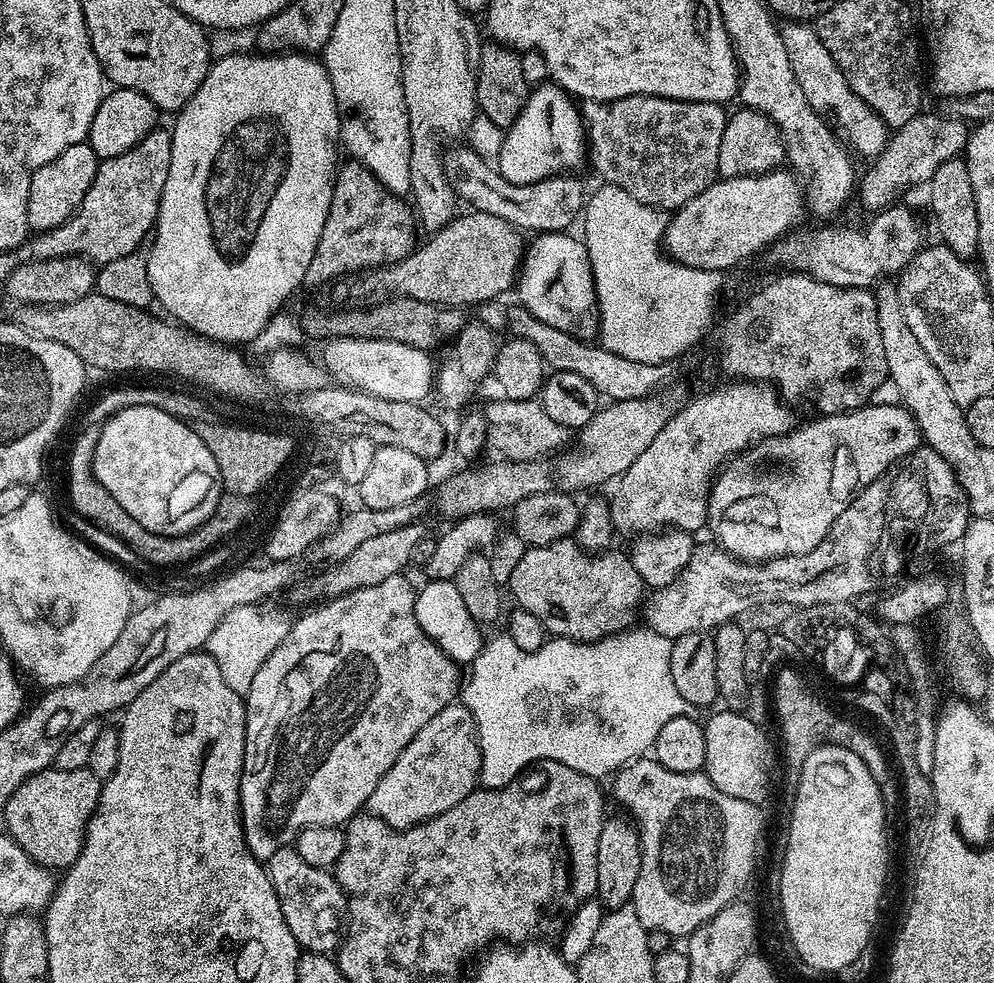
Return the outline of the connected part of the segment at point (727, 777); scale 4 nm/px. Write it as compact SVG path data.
M740 710L713 711L709 720L703 721L706 734L706 762L703 773L730 798L763 805L768 796L768 736Z

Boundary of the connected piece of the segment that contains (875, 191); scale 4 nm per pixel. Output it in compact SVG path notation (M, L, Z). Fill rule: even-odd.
M919 112L906 126L895 129L891 133L890 139L881 150L880 155L871 161L868 169L863 169L862 175L858 180L858 200L864 208L870 209L870 212L881 211L893 203L892 200L896 194L903 188L912 188L914 186L925 185L931 180L932 175L938 166L943 162L959 157L966 149L968 137L970 135L969 125L962 119L944 114L926 114Z

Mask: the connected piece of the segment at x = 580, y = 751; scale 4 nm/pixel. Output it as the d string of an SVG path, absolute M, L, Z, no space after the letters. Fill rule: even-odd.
M636 626L631 630L614 632L611 636L603 636L592 644L583 644L581 640L561 640L559 638L545 639L544 645L538 650L527 652L518 650L514 638L507 634L500 634L485 641L484 649L478 654L478 658L472 661L470 671L462 684L462 703L470 710L472 721L476 723L476 740L480 743L480 784L485 788L501 788L506 786L514 777L520 775L526 768L532 767L540 760L553 760L562 762L562 766L570 766L570 770L578 770L582 774L593 778L600 776L611 777L620 771L625 764L631 764L633 760L639 760L645 755L644 752L655 745L662 726L670 722L670 718L689 715L690 705L682 694L674 686L674 678L670 678L670 650L672 641L662 634L653 632L644 626Z

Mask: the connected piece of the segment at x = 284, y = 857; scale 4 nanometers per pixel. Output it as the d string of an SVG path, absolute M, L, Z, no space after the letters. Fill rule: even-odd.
M292 846L278 850L278 854L266 861L266 867L274 894L278 894L278 906L282 906L282 918L286 918L286 926L290 926L296 943L305 952L335 953L340 946L348 911L348 897L335 875L327 868L310 866Z

